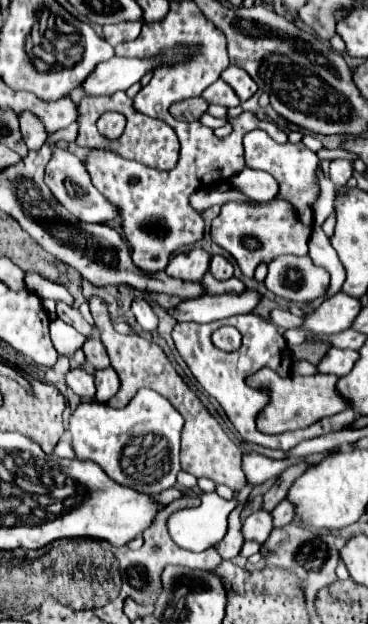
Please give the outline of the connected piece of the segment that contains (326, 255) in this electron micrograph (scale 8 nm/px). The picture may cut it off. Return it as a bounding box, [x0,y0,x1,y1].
[309,227,345,297]

